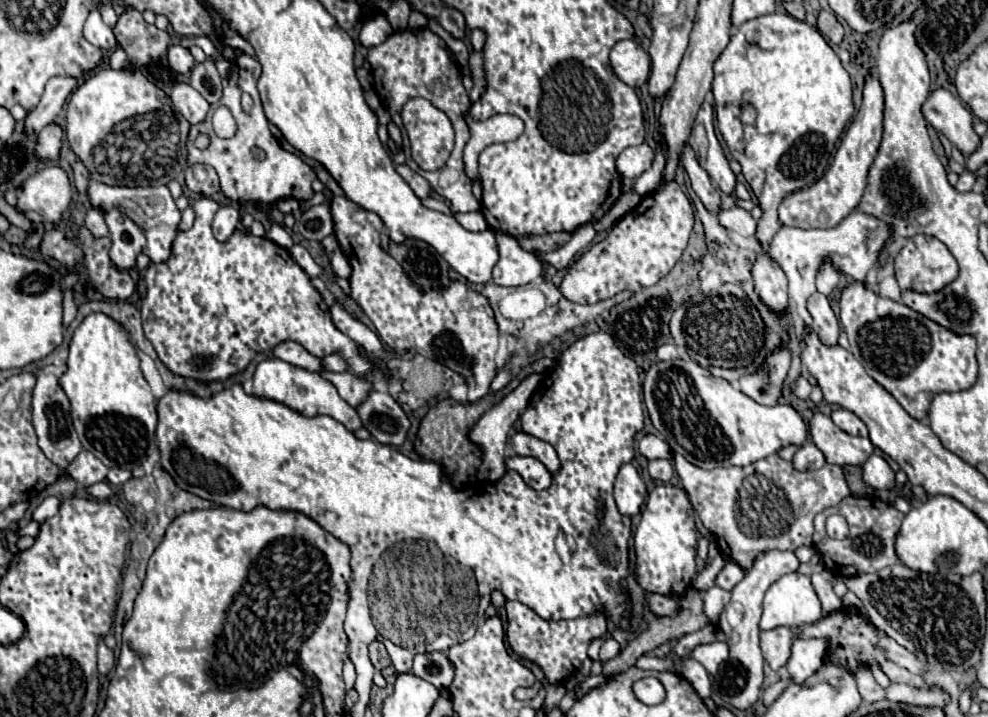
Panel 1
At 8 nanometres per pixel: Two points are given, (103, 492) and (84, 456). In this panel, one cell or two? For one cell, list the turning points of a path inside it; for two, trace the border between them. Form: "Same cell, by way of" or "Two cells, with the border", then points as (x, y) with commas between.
Two cells, with the border (82, 490), (85, 487), (88, 487), (89, 485), (94, 485), (95, 483), (100, 482), (106, 482)

